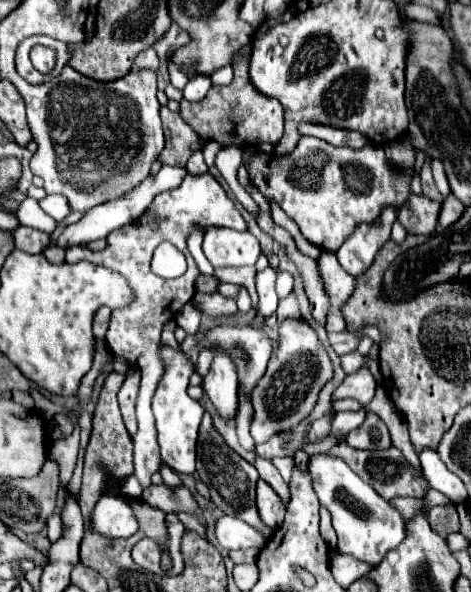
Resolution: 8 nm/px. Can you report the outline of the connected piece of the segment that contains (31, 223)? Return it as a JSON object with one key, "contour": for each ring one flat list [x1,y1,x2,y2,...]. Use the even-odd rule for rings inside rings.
{"contour":[[25,198,21,202,17,218,21,220,23,226,29,226,29,228,35,228,41,232,53,232,57,228,57,222,33,198]]}

